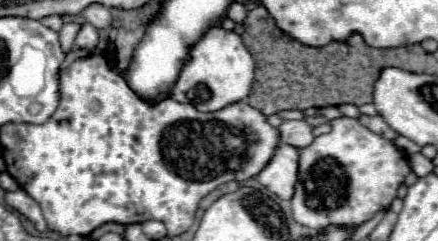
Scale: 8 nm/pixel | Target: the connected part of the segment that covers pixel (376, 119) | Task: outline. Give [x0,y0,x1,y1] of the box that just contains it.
[360,114,398,140]

